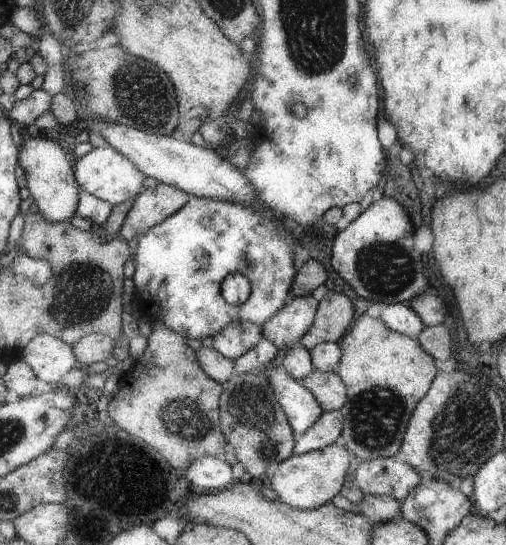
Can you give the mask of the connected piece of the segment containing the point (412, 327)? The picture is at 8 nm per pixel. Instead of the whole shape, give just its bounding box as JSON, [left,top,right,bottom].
[378,302,426,338]

